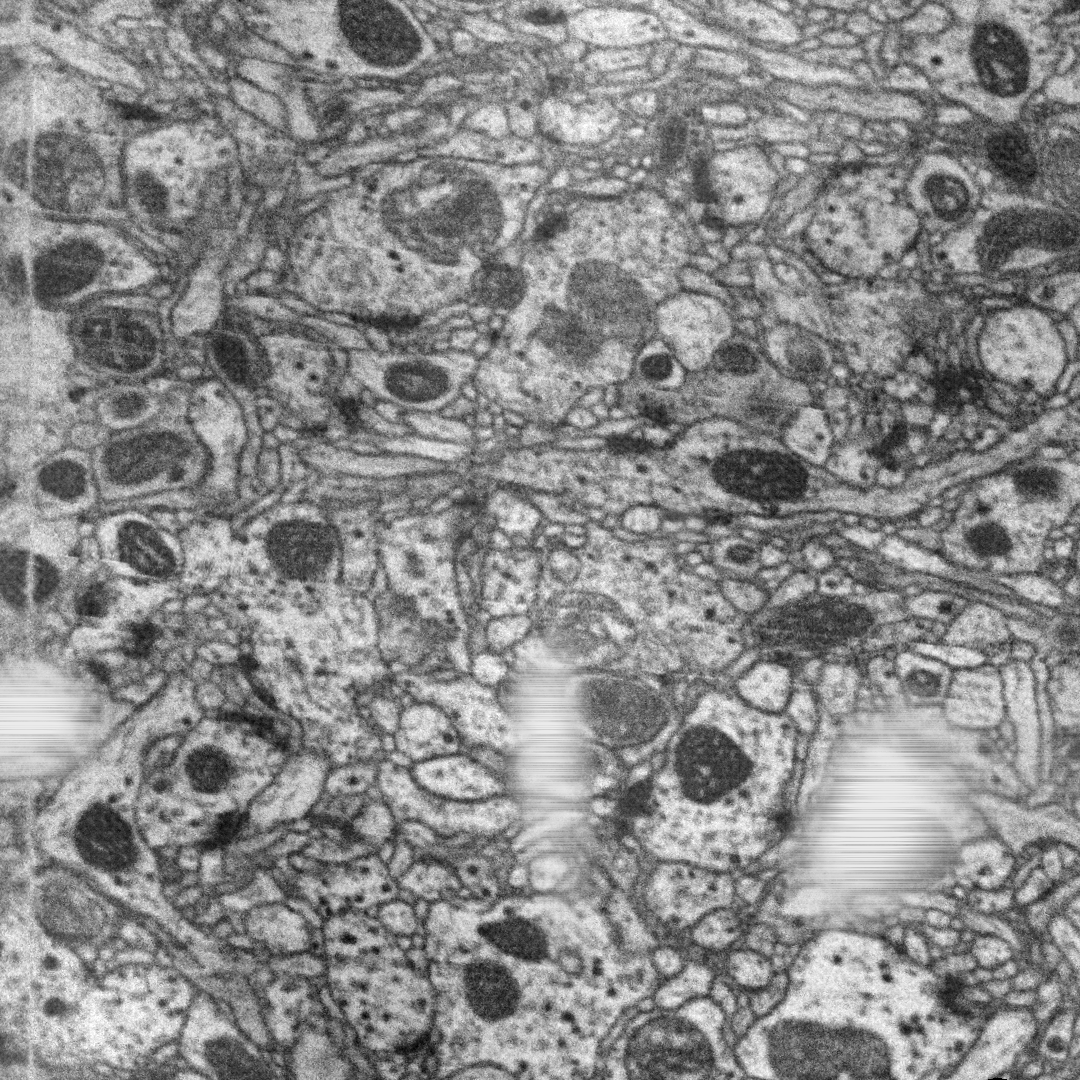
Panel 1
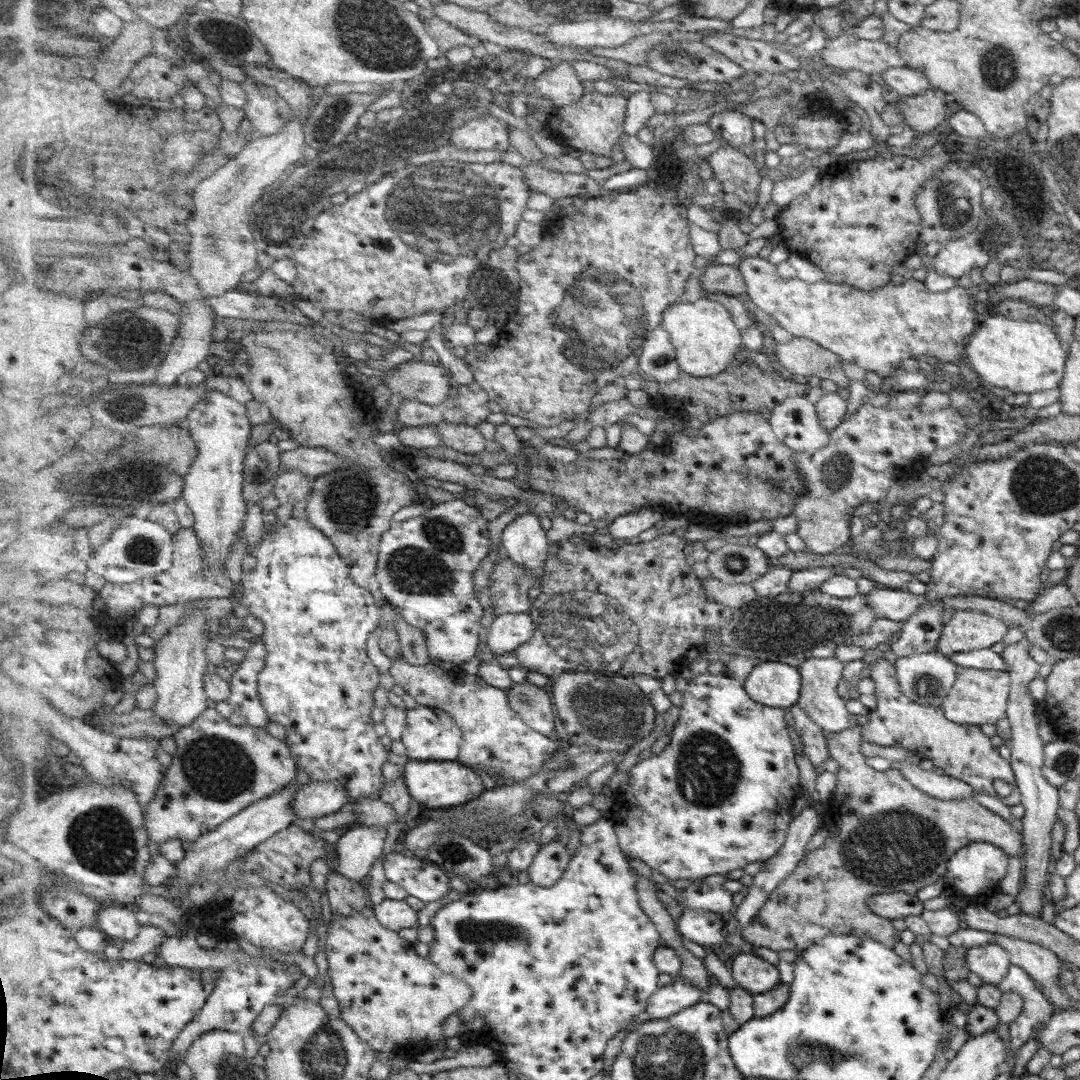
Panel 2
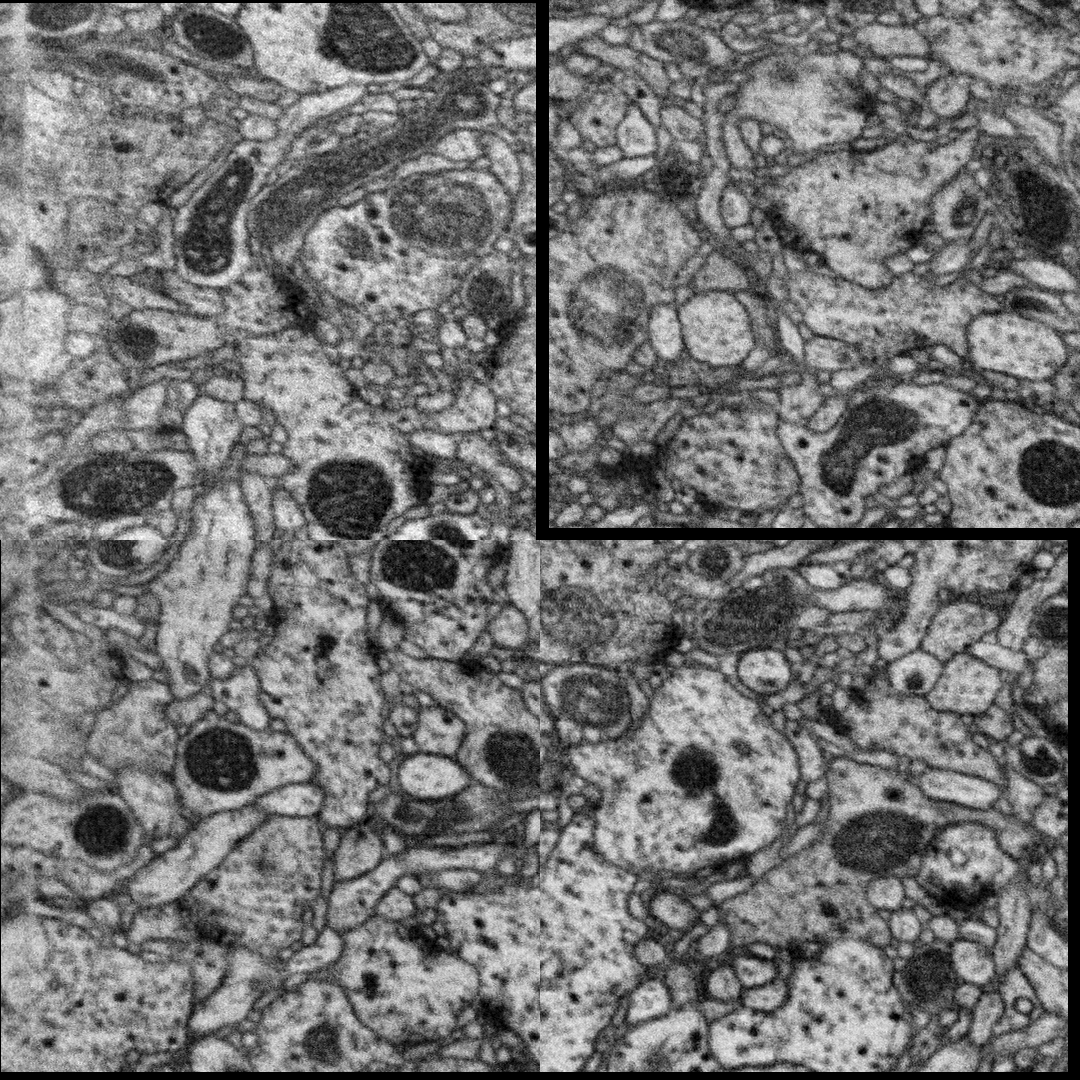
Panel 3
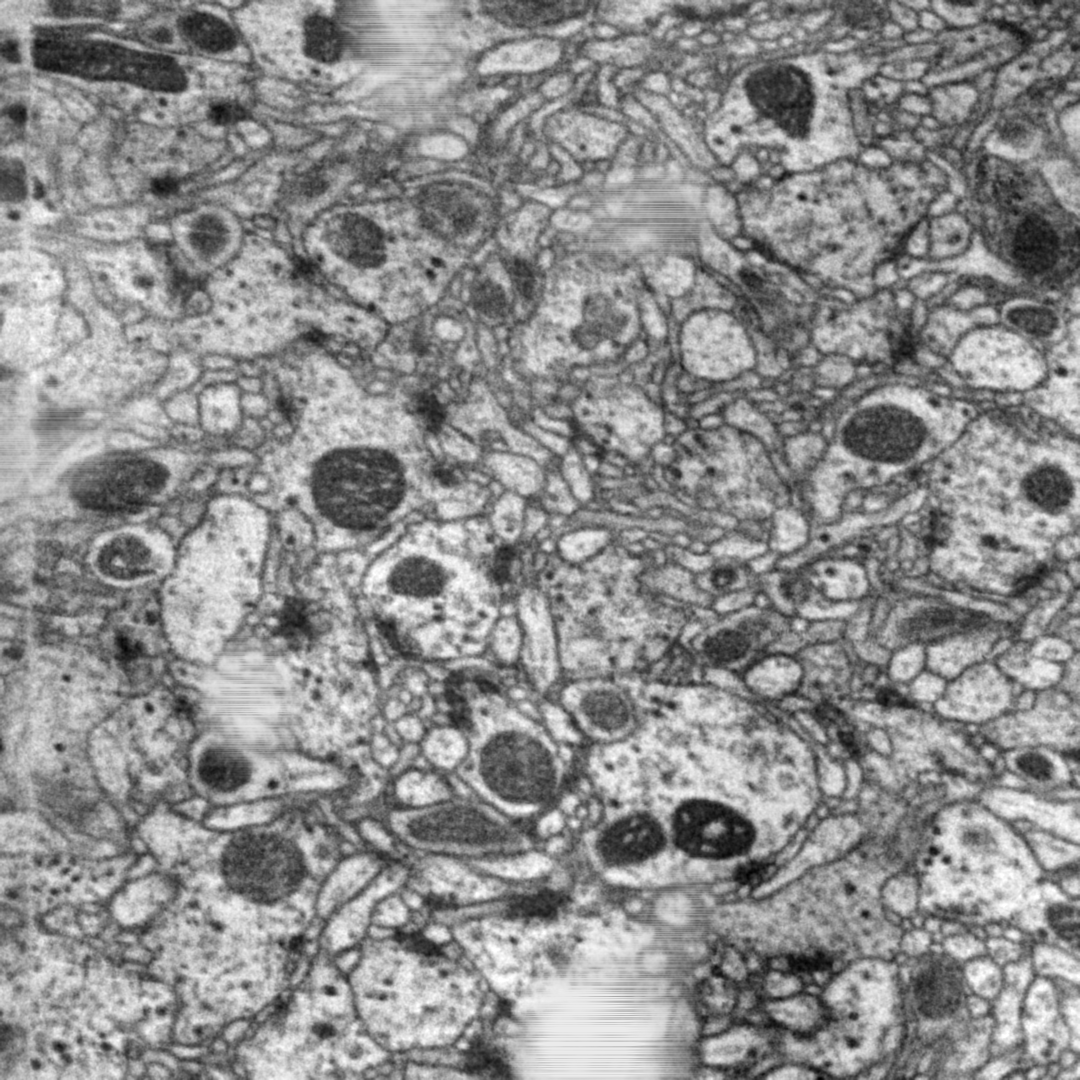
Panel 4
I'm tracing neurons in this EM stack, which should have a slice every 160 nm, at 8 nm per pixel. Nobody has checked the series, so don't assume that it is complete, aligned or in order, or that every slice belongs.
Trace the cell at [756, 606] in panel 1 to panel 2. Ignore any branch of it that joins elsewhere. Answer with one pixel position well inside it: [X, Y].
[738, 596]

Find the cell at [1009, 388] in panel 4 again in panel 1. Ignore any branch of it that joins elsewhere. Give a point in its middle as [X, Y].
[1021, 346]

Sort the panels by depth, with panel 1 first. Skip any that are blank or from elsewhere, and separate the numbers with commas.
1, 2, 3, 4

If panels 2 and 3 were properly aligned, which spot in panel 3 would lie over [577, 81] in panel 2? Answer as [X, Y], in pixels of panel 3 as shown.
[585, 68]

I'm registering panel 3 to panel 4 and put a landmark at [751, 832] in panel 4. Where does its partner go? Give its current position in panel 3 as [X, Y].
[738, 823]

